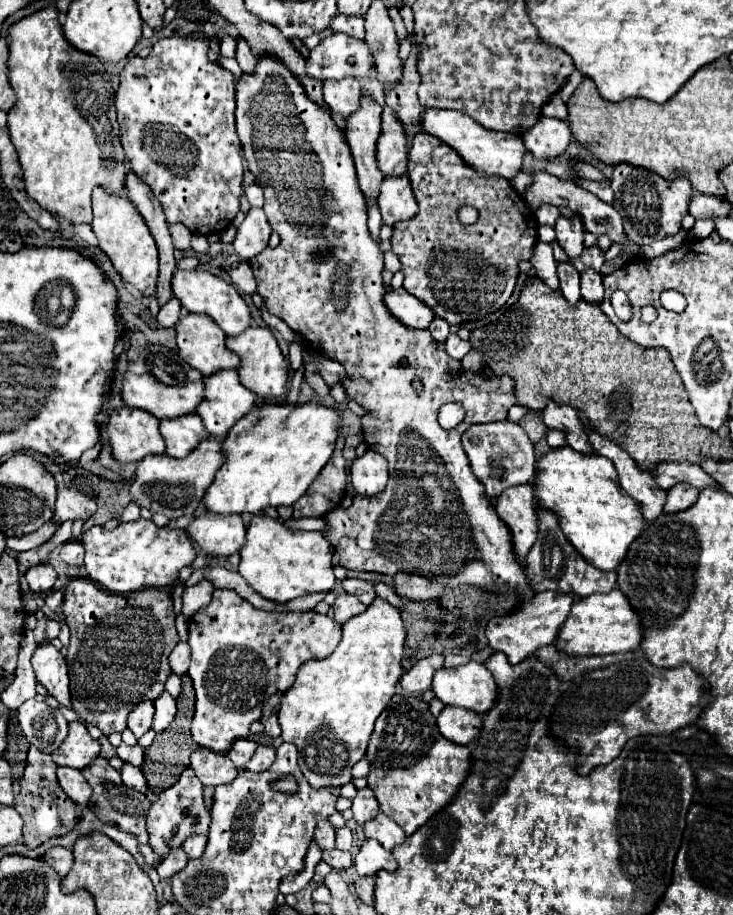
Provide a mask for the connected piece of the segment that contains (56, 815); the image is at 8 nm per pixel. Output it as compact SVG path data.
M29 748L27 752L27 766L21 778L21 792L15 798L15 810L21 814L21 818L25 820L25 828L23 828L23 844L29 848L37 848L43 842L51 840L51 838L59 838L65 836L67 832L71 832L77 822L79 822L79 814L77 814L77 804L73 804L73 800L69 800L69 796L65 796L63 788L57 784L57 776L55 776L57 764L53 762L53 758L45 752L39 752L37 748Z

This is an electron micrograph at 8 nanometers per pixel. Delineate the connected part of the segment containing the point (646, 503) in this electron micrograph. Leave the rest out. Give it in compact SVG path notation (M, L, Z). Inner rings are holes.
M589 432L589 442L593 444L593 448L597 448L597 454L613 460L621 488L639 504L643 518L647 522L657 520L663 512L667 492L655 482L653 474L637 468L635 460L617 444L613 444L609 438Z

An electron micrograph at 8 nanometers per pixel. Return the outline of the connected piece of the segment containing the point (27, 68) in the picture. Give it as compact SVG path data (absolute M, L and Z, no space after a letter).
M53 6L35 12L13 24L11 56L7 62L9 84L15 90L17 102L7 112L7 128L11 142L19 154L23 168L25 190L39 202L43 210L67 220L69 224L89 224L91 220L91 190L103 186L113 196L125 196L127 162L119 140L119 122L115 110L115 90L109 82L105 66L95 56L75 50L67 44L63 30L57 22L57 10Z

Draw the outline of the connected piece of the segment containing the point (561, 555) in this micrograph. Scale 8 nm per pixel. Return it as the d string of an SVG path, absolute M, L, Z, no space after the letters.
M537 508L537 516L539 516L539 536L537 536L537 544L531 548L529 556L525 558L523 566L525 566L525 576L529 586L535 592L561 592L561 594L571 594L575 598L585 598L593 592L611 592L617 586L617 574L615 572L603 572L593 568L567 540L565 534L561 532L561 528L557 528L557 516L553 516L551 512L541 512Z

